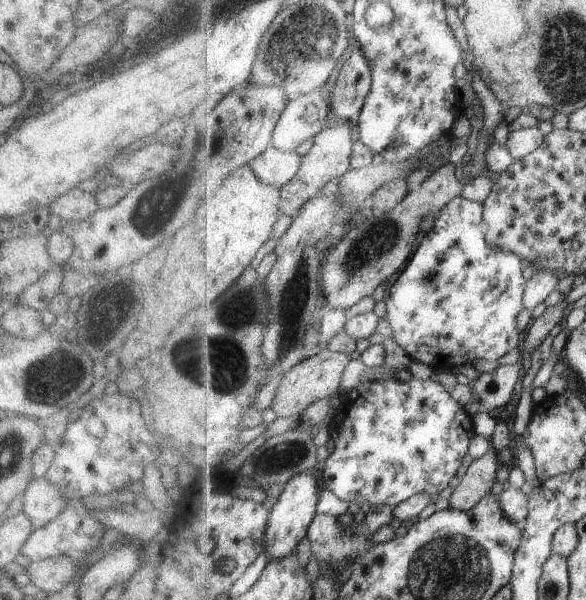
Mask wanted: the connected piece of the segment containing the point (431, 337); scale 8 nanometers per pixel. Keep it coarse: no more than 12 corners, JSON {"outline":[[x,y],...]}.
{"outline":[[456,197],[390,287],[437,372],[521,345],[527,261]]}

